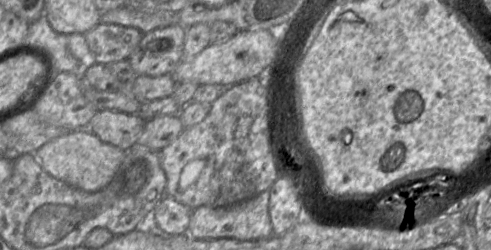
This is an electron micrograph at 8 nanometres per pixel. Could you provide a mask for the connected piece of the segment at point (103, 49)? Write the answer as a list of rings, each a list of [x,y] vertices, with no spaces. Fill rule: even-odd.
[[[100,22],[84,36],[96,63],[110,64],[128,59],[143,33],[134,27]]]

